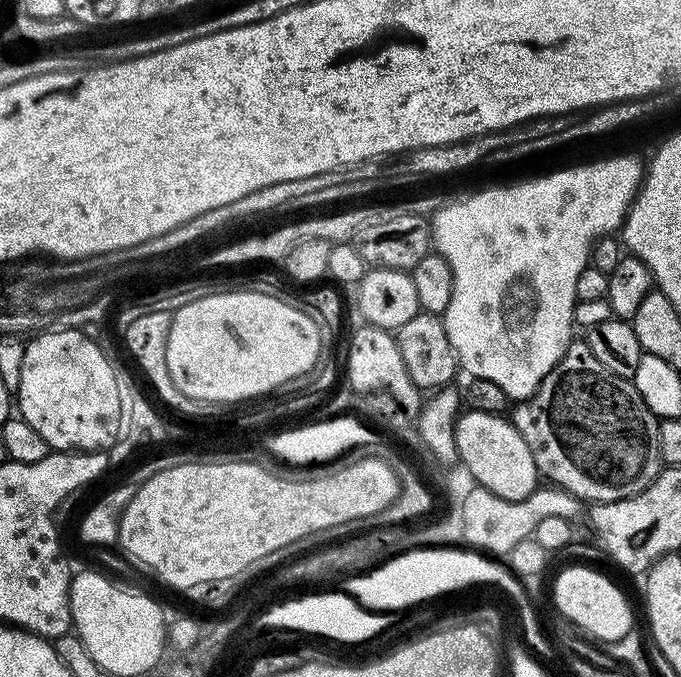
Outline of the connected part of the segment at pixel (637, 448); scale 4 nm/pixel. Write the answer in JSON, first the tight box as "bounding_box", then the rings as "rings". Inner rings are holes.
{"bounding_box":[510,339,662,504],"rings":[[[573,339],[572,345],[562,354],[558,366],[542,378],[533,396],[519,401],[510,412],[512,425],[526,438],[526,446],[534,454],[536,471],[549,485],[566,490],[582,502],[609,504],[638,495],[650,487],[662,471],[658,450],[660,420],[649,410],[631,380],[610,374],[598,358],[594,358],[587,339]]]}

